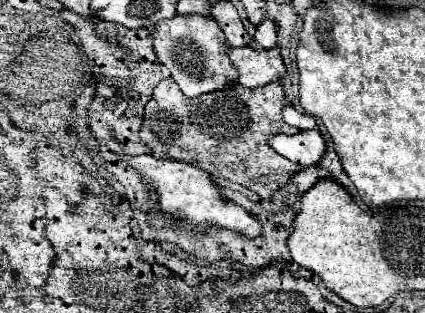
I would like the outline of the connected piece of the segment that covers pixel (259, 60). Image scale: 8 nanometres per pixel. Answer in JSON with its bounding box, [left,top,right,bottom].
[229,46,285,88]

